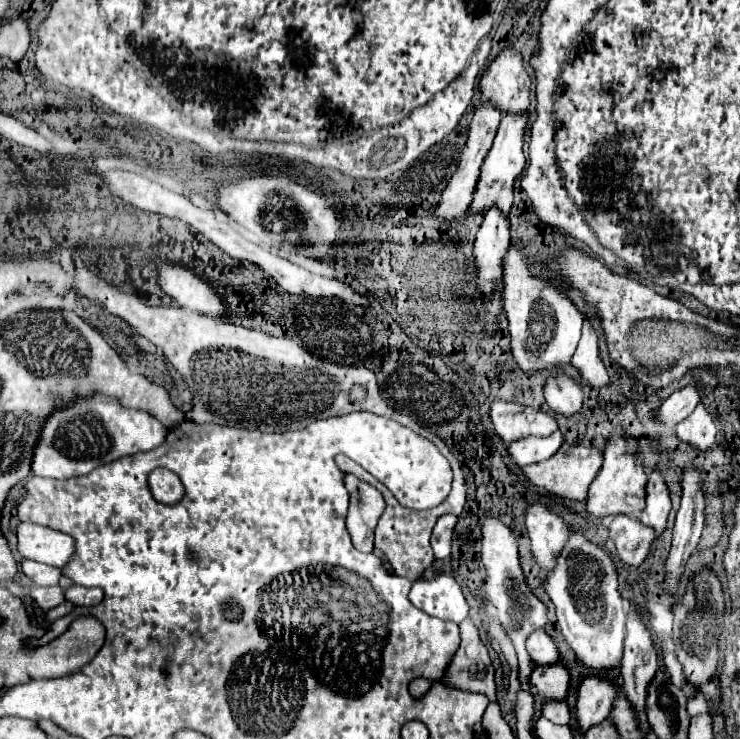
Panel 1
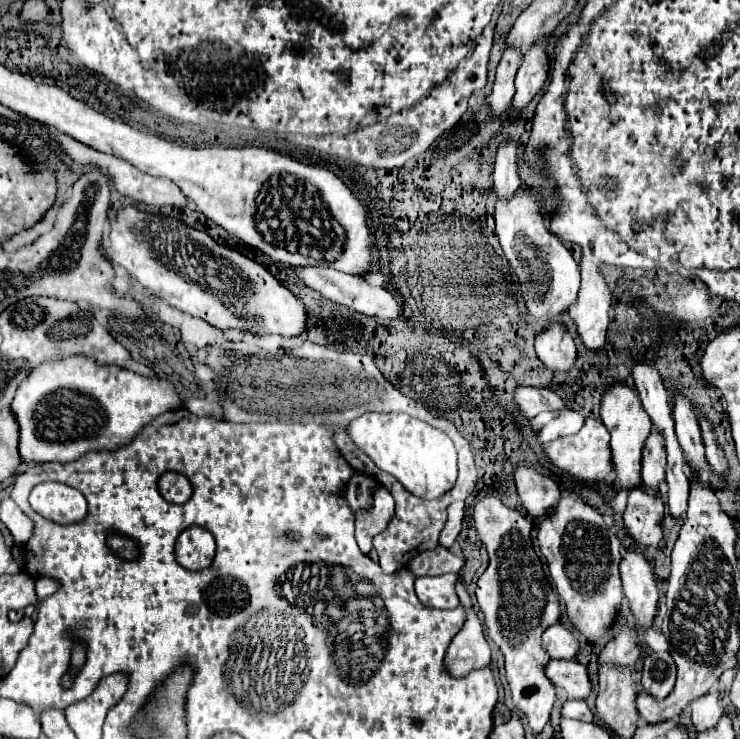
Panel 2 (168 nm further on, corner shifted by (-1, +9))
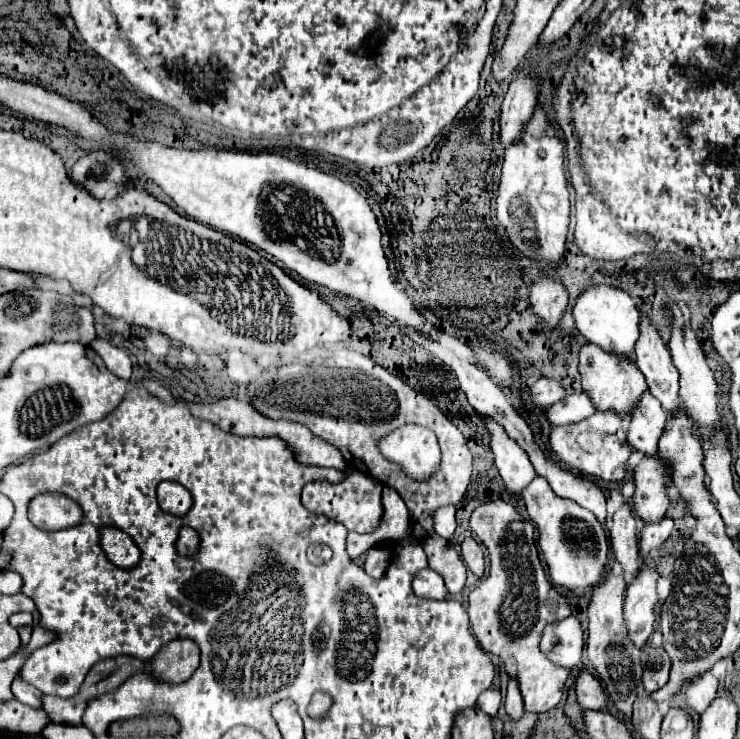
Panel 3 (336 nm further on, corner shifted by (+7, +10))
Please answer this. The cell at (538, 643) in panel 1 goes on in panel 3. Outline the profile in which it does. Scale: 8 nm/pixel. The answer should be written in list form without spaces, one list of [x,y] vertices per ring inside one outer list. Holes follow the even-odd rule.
[[[568,616],[558,624],[550,624],[544,630],[540,650],[558,666],[574,668],[580,664],[582,656],[582,626],[576,616]]]

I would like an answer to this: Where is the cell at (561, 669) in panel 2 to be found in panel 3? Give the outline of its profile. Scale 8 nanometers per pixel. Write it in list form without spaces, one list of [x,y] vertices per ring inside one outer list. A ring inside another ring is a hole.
[[[582,672],[576,680],[576,698],[586,710],[608,710],[608,696],[602,690],[598,678],[590,672]]]

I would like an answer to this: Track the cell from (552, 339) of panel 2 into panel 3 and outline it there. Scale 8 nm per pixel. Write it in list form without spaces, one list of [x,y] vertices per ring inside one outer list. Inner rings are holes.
[[[542,276],[532,284],[530,302],[534,304],[534,312],[542,318],[542,324],[552,328],[560,322],[568,306],[568,292],[558,278]]]

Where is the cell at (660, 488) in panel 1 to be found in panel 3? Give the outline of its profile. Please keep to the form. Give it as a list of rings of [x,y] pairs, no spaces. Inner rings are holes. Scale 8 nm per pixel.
[[[646,390],[628,416],[628,442],[632,444],[632,448],[648,456],[656,454],[658,438],[662,436],[666,424],[666,410]]]

